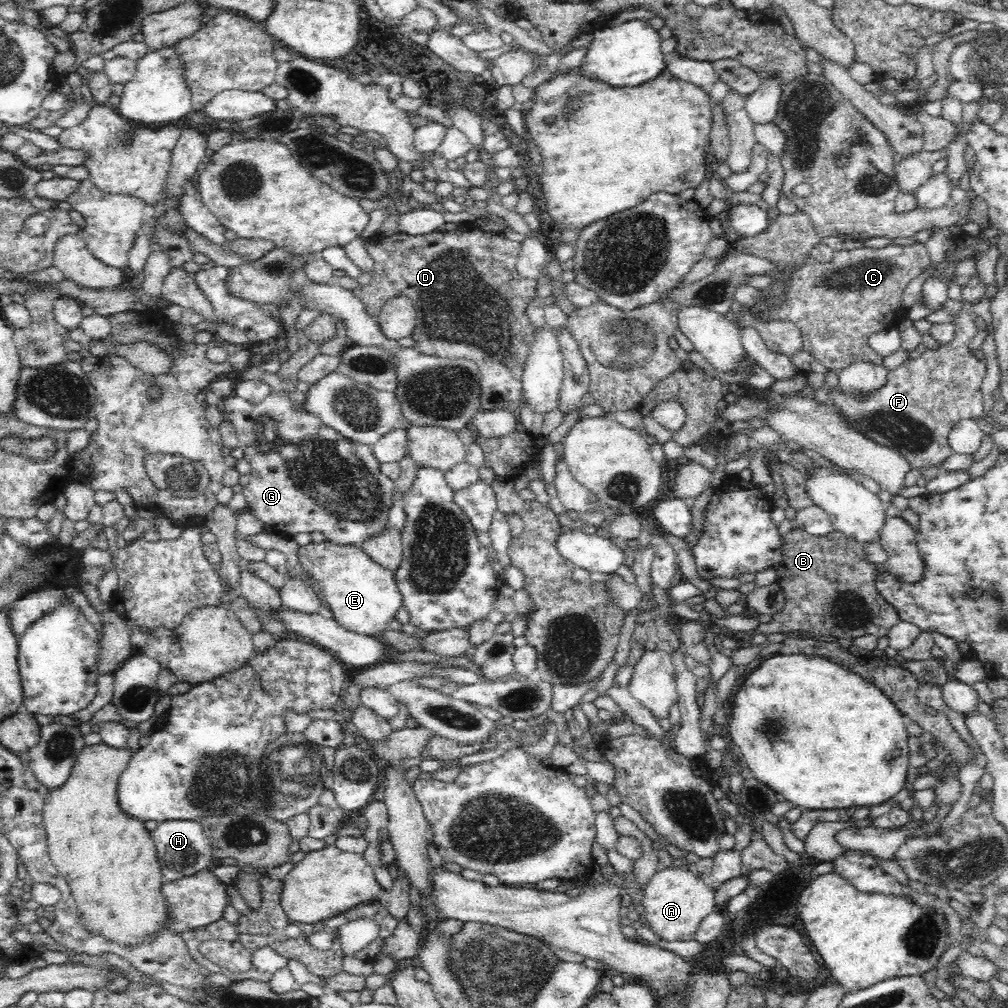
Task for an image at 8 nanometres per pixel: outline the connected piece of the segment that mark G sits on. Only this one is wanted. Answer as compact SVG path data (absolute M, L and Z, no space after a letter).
M286 391L268 392L266 396L256 403L242 399L236 394L227 396L221 400L220 403L221 412L223 418L233 424L236 429L237 437L239 438L239 446L243 449L243 456L250 462L249 482L243 486L243 495L248 501L246 509L250 514L253 514L258 520L262 521L263 528L270 530L278 530L279 532L286 532L286 534L300 534L300 532L322 532L324 537L327 538L328 542L338 545L350 545L350 546L362 546L365 541L374 539L376 534L380 534L386 530L386 528L392 528L393 524L390 523L388 512L392 508L392 490L395 488L395 482L392 481L388 476L382 474L380 471L380 462L376 460L374 453L372 452L371 446L364 443L354 442L349 438L344 438L336 429L330 428L320 420L320 417L314 415L310 411L300 407L296 401L290 400L290 396Z

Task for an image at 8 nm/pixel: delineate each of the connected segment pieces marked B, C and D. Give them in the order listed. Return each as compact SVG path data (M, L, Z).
M796 528L783 538L783 560L775 570L778 587L786 598L784 609L768 624L760 624L748 634L734 635L736 639L749 638L754 631L757 634L807 631L852 640L868 634L882 638L901 621L895 606L877 590L879 573L876 564L867 560L862 545L836 530L817 537Z
M925 243L907 246L887 245L879 249L865 246L852 250L835 249L833 258L826 263L820 263L810 255L808 268L804 268L800 276L791 276L791 280L788 280L787 288L784 290L787 303L782 307L776 307L775 311L768 311L767 314L772 320L790 320L798 325L802 331L802 350L810 353L831 371L839 372L856 359L880 364L884 357L868 345L868 339L875 332L896 326L898 320L906 316L906 308L902 306L902 292L906 284L922 272L926 272L930 264L932 260Z
M447 222L440 226L438 231L427 234L426 236L412 237L402 232L394 233L392 236L377 234L374 238L370 238L365 242L365 248L375 262L375 267L373 269L374 274L368 284L364 284L363 286L353 285L353 289L351 290L353 292L353 295L356 296L356 298L359 298L362 303L364 303L366 313L368 313L372 317L376 317L377 314L380 314L383 304L385 302L388 302L388 300L396 298L397 296L408 297L408 299L412 301L412 305L414 305L414 308L416 308L416 312L418 314L417 323L415 324L413 333L411 334L415 342L413 348L417 352L442 358L462 357L465 359L473 360L477 364L479 372L482 376L482 387L479 396L480 410L507 410L508 412L511 412L514 417L516 417L517 422L514 430L512 430L510 434L506 434L506 436L498 436L496 438L483 438L483 436L478 435L476 442L481 446L485 454L485 466L492 469L496 473L496 476L500 478L506 478L506 480L508 480L508 478L516 478L517 476L520 476L520 474L522 474L522 472L526 470L526 466L528 466L530 462L533 462L533 460L539 454L538 445L532 442L532 440L534 440L534 438L532 438L532 434L527 431L521 423L521 410L523 402L523 388L521 378L528 354L530 354L530 346L532 346L533 342L533 332L535 331L534 325L526 316L526 307L530 304L533 304L533 301L537 296L537 281L536 279L532 280L518 276L518 274L516 274L516 270L514 270L514 264L508 264L508 262L506 262L506 256L508 256L508 254L510 254L510 256L518 256L520 254L521 242L510 240L504 237L501 232L494 233L483 231L482 229L475 226L474 222Z

